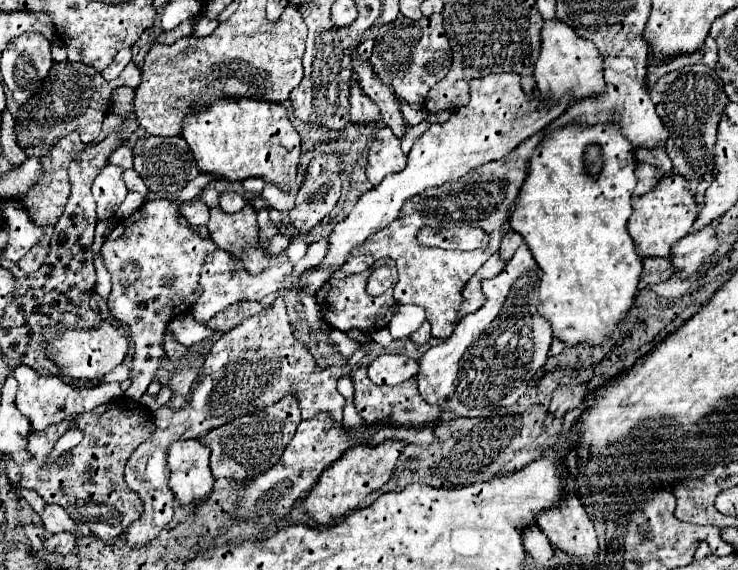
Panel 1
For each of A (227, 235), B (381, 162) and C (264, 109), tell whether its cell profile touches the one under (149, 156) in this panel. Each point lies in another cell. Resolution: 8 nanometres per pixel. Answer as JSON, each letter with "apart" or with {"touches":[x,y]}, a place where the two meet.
{"A":"apart","B":"apart","C":{"touches":[191,152]}}

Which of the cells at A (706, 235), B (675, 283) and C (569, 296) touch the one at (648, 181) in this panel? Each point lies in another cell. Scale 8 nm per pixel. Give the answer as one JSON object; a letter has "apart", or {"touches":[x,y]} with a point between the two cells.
{"A":"apart","B":"apart","C":{"touches":[636,178]}}

